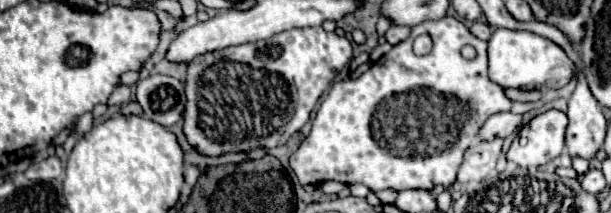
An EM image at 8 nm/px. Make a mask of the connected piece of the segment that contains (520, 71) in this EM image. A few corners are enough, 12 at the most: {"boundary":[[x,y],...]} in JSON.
{"boundary":[[496,28],[490,78],[502,88],[564,88],[576,74],[548,38]]}

